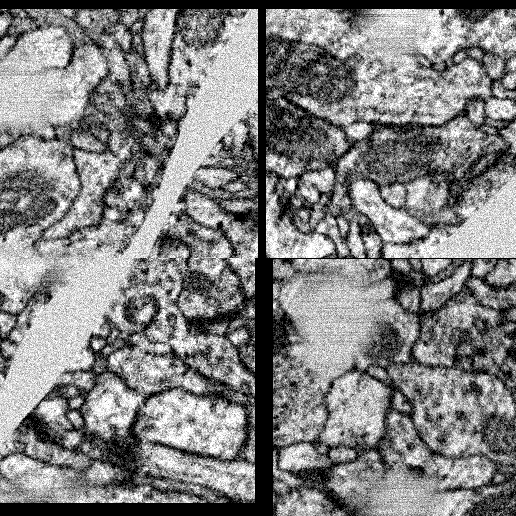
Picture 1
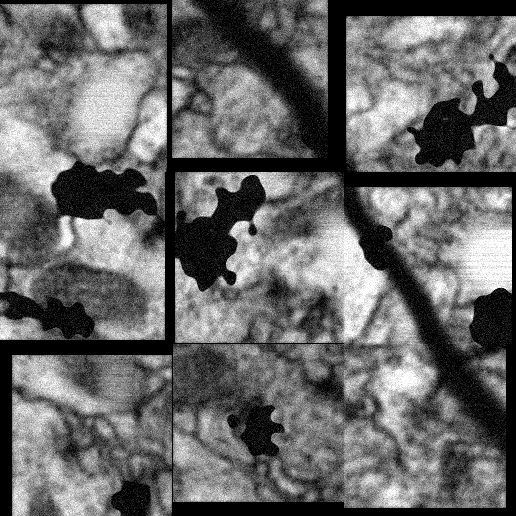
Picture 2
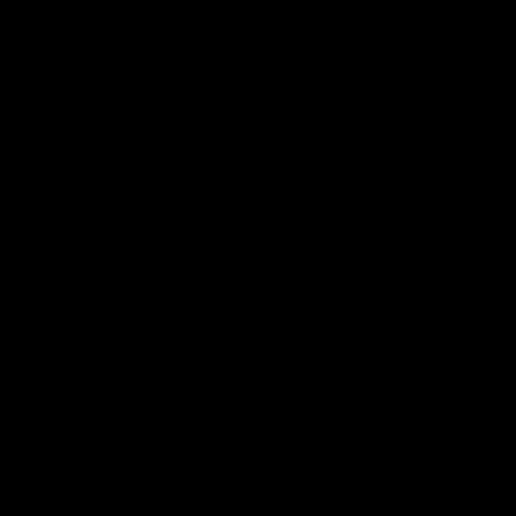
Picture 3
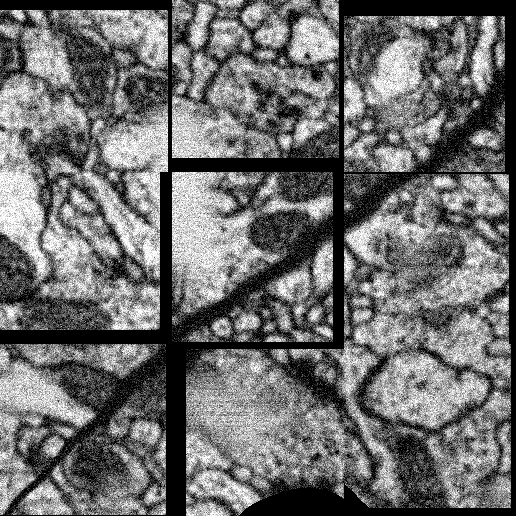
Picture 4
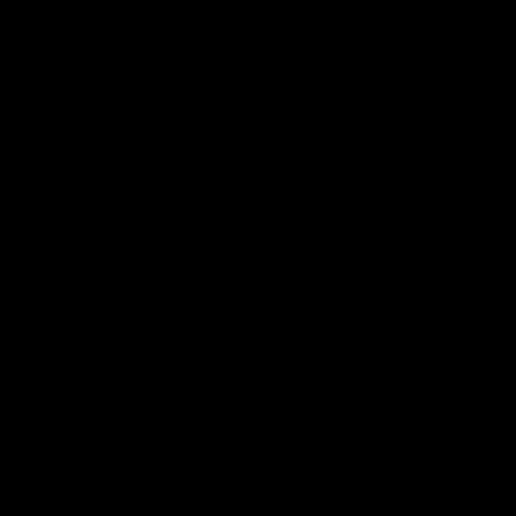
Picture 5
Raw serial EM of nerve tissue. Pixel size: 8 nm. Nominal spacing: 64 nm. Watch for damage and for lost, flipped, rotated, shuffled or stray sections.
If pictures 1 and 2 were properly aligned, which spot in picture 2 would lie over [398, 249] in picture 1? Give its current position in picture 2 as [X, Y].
[185, 474]

